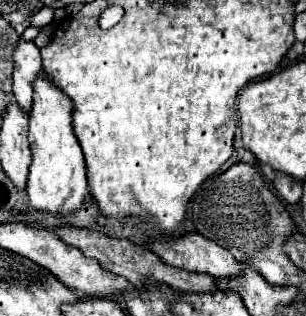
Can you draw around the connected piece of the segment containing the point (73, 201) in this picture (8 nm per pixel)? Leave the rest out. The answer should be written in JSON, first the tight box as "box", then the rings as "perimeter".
{"box":[27,71,89,215],"perimeter":[[[41,71],[33,81],[33,107],[29,113],[29,147],[33,161],[27,177],[27,193],[35,209],[61,215],[79,209],[89,193],[83,151],[73,131],[71,105],[71,99]]]}

